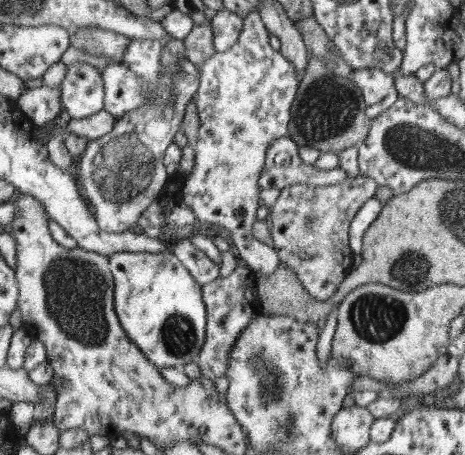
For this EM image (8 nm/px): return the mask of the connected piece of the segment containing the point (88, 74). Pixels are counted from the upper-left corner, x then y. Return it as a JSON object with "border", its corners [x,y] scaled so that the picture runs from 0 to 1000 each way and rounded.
{"border":[[[155,134],[127,198],[138,255],[181,262],[224,240],[226,200],[217,156],[189,138]]]}

